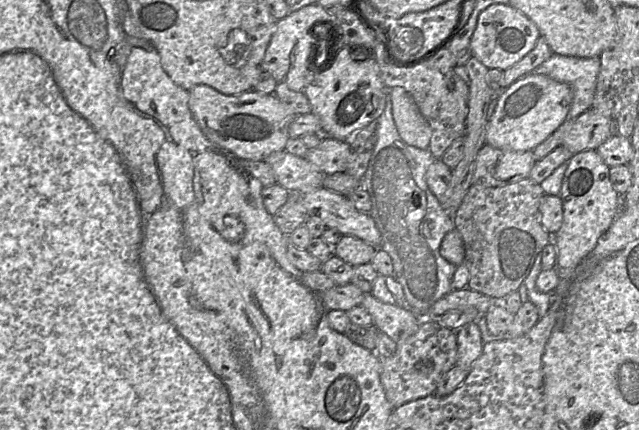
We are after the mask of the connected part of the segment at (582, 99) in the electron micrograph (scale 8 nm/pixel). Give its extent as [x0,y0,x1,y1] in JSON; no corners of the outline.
[532,54,600,120]

